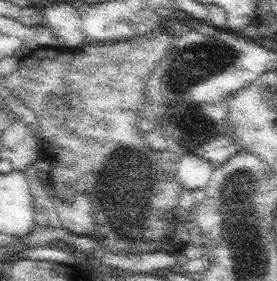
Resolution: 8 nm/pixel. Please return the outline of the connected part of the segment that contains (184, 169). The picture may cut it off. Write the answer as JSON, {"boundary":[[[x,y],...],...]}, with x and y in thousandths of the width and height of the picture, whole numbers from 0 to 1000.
{"boundary":[[[697,541],[668,544],[650,559],[635,594],[635,633],[650,641],[657,669],[686,669],[693,680],[736,673],[758,626],[765,626],[758,569],[722,562]]]}

